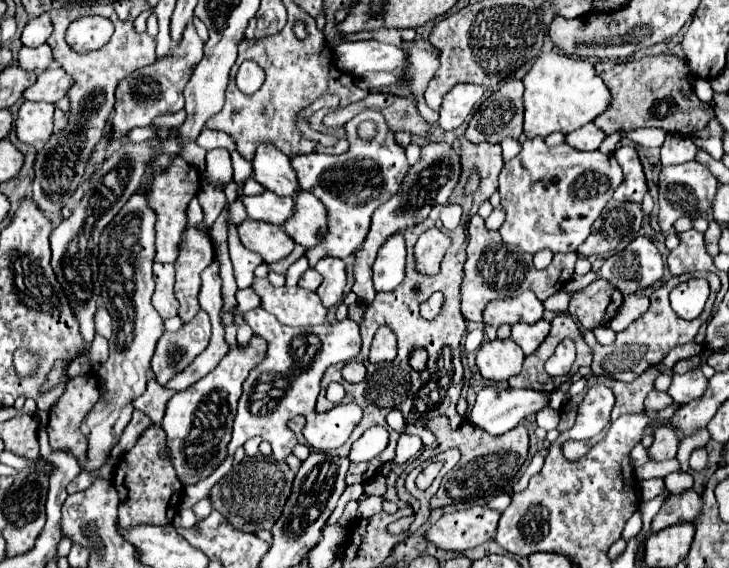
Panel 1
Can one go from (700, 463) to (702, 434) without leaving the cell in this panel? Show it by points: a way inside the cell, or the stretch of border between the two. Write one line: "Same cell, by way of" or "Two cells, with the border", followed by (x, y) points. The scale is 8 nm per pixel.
Two cells, with the border (691, 469), (689, 465), (691, 453), (694, 450), (705, 448)

